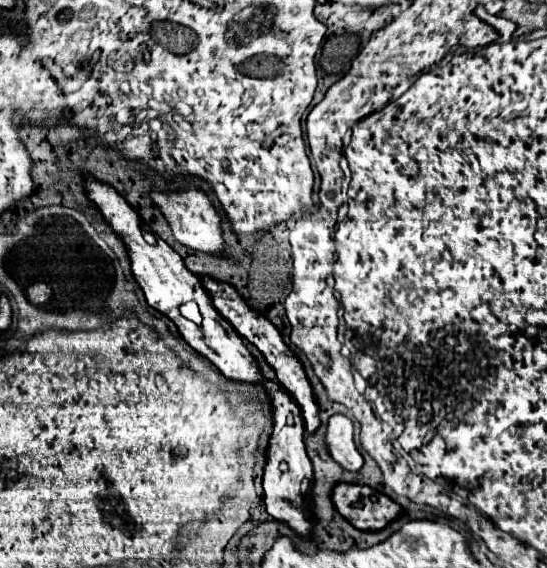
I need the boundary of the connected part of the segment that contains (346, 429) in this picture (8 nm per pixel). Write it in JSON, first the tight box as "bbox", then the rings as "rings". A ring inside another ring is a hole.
{"bbox":[327,414,363,472],"rings":[[[335,414],[329,418],[329,426],[327,426],[327,446],[331,456],[345,468],[351,472],[361,470],[363,466],[363,456],[357,450],[357,446],[353,444],[353,422],[351,418],[343,416],[343,414]]]}

